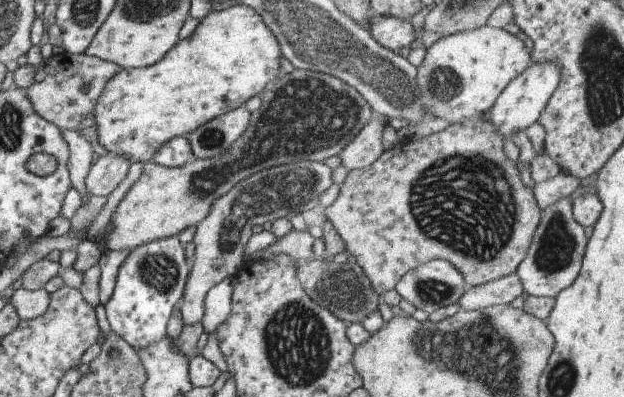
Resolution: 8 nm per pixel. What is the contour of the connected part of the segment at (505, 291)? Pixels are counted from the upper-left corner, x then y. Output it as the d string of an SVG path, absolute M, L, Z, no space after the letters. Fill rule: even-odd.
M510 273L475 287L467 287L457 302L458 309L477 311L481 308L496 305L509 305L521 293L522 287L517 274Z

